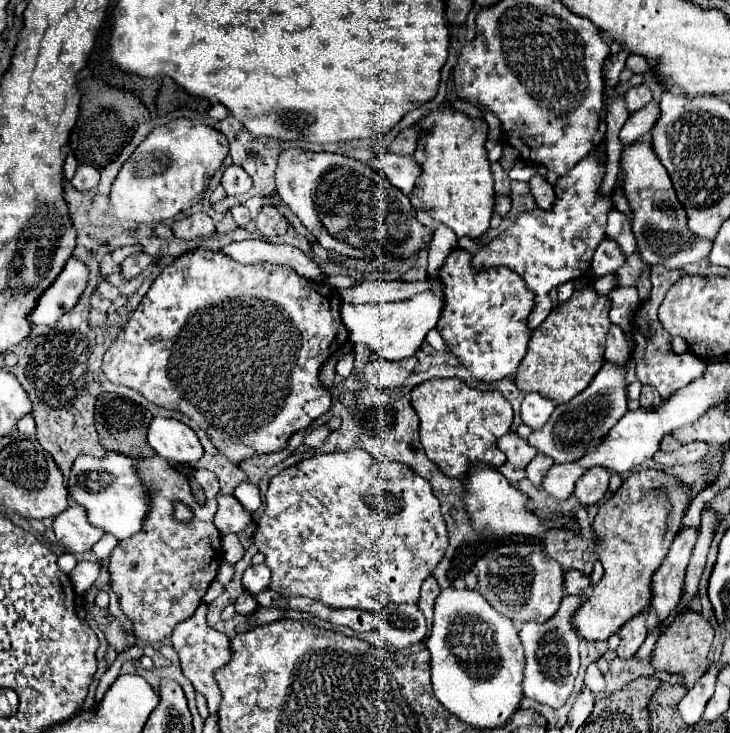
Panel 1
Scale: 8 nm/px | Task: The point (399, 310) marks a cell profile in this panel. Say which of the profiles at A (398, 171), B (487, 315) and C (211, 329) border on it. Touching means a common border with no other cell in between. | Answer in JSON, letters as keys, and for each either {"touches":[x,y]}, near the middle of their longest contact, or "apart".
{"A":"apart","B":{"touches":[440,313]},"C":{"touches":[342,321]}}

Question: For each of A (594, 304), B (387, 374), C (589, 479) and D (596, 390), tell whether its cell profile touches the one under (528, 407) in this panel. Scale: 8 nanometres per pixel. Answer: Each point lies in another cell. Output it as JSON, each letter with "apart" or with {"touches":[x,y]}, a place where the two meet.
{"A":{"touches":[542,396]},"B":"apart","C":"apart","D":{"touches":[547,420]}}

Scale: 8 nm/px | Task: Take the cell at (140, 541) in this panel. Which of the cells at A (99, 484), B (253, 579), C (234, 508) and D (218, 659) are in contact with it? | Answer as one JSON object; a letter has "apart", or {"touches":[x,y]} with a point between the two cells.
{"A":{"touches":[147,502]},"B":"apart","C":{"touches":[214,514]},"D":{"touches":[184,620]}}

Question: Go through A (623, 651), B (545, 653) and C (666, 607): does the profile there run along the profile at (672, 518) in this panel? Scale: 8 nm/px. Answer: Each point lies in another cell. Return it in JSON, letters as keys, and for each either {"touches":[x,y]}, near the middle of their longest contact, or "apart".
{"A":{"touches":[629,619]},"B":{"touches":[575,614]},"C":{"touches":[659,566]}}

